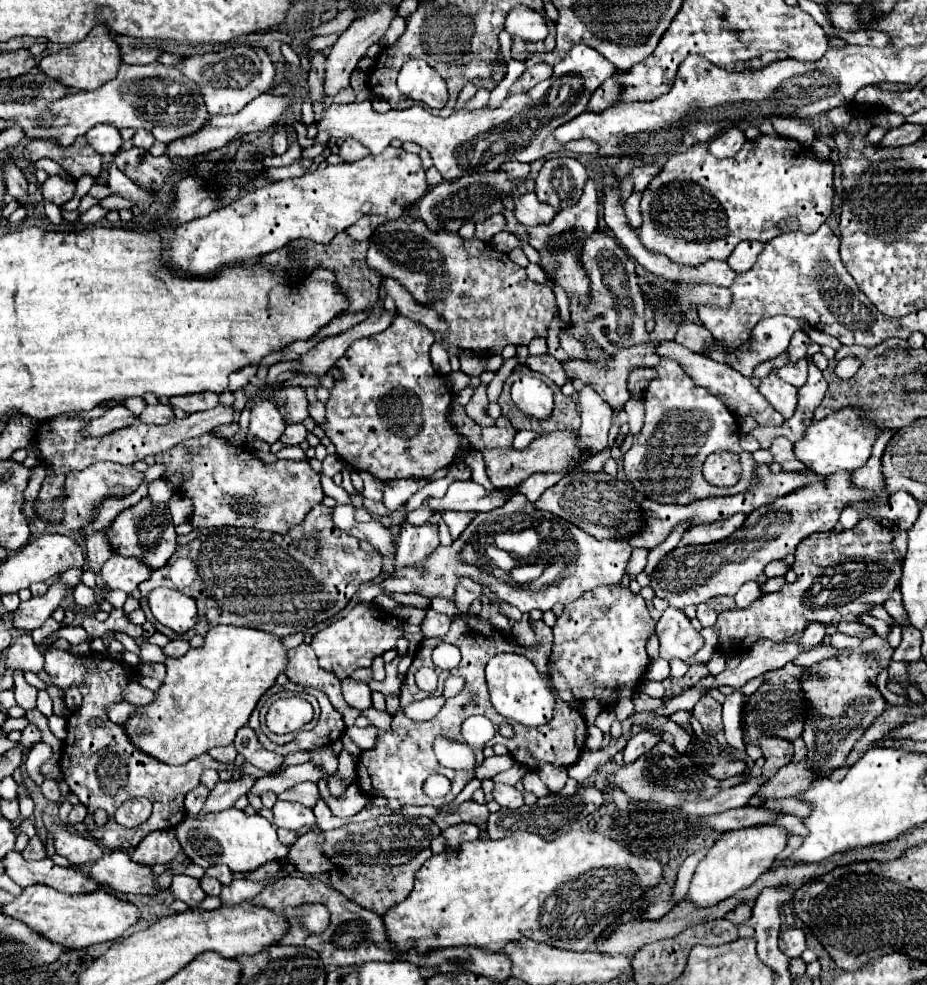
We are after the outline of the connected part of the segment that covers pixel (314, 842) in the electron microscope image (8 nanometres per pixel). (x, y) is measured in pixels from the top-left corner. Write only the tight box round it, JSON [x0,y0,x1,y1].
[280,828,334,874]

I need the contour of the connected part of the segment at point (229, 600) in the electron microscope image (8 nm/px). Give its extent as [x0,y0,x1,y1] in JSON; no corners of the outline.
[140,504,382,640]

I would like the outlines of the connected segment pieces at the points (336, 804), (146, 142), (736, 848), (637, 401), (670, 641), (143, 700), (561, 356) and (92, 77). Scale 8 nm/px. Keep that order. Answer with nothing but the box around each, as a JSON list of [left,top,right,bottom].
[[318,782,366,818],[134,130,154,150],[688,824,788,908],[624,396,644,434],[656,608,704,661],[122,680,154,706],[548,314,572,362],[38,26,122,90]]

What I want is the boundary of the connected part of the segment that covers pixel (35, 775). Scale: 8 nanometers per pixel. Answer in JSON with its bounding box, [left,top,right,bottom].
[25,742,53,786]

